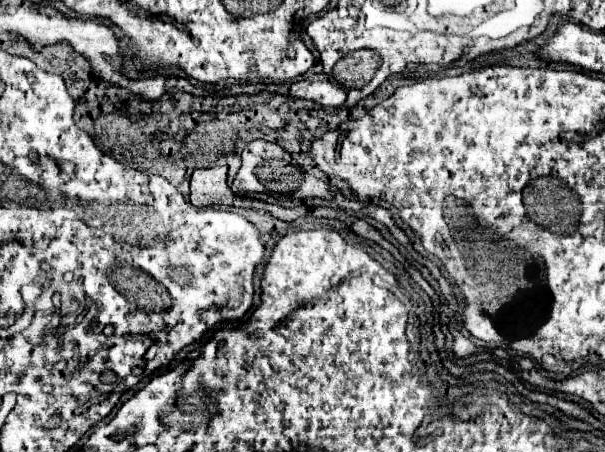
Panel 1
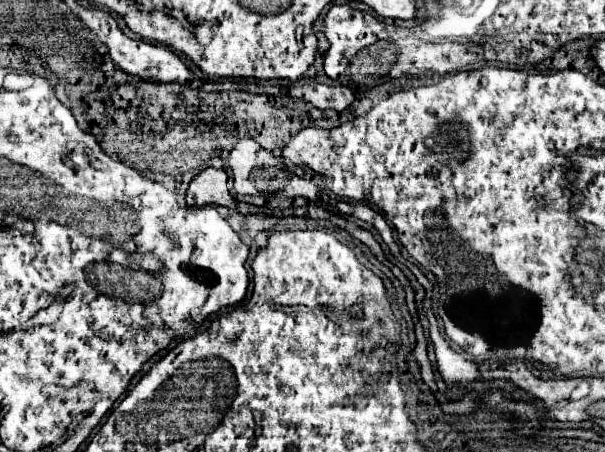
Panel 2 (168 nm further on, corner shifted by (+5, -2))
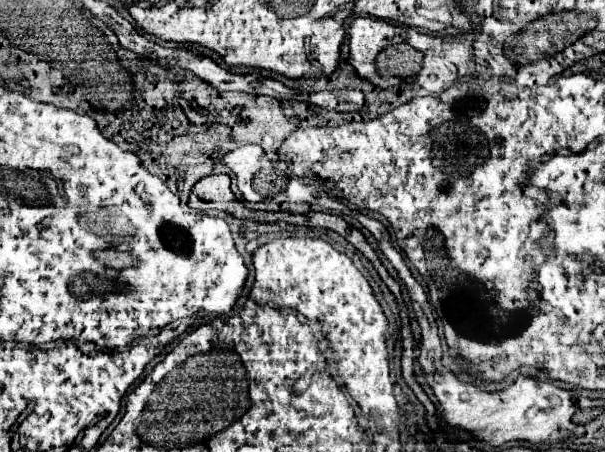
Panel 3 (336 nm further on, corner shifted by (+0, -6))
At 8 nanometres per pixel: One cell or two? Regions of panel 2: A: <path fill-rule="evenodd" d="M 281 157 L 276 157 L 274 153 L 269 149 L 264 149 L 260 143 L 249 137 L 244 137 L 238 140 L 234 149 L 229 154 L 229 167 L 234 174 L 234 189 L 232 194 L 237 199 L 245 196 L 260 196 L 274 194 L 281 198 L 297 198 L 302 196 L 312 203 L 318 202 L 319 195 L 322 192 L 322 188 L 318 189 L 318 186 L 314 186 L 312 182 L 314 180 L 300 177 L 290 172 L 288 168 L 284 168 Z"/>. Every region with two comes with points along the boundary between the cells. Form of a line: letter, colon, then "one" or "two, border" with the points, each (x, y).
A: one

